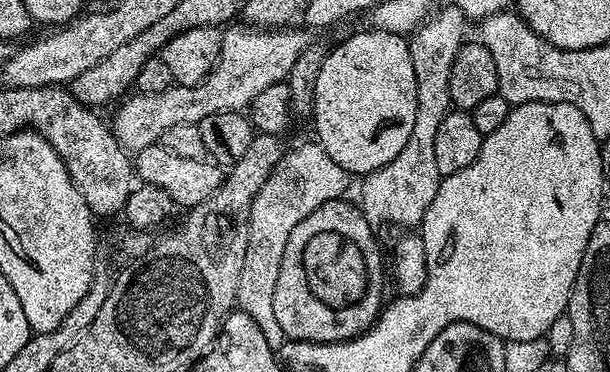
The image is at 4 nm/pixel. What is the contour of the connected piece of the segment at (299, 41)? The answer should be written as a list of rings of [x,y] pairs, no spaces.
[[[240,22],[225,27],[220,37],[220,60],[213,66],[212,73],[201,84],[196,84],[192,88],[173,86],[170,90],[162,90],[162,94],[129,95],[116,112],[116,124],[114,123],[116,140],[123,148],[127,148],[129,153],[135,154],[146,146],[157,143],[164,137],[166,130],[170,130],[170,126],[178,126],[182,122],[199,124],[202,118],[210,114],[244,112],[252,105],[254,98],[258,98],[258,94],[266,90],[266,86],[287,81],[290,66],[294,66],[294,62],[298,62],[298,54],[302,54],[302,50],[308,48],[310,37],[307,35],[309,36],[309,33],[304,28],[258,28],[245,26]]]

